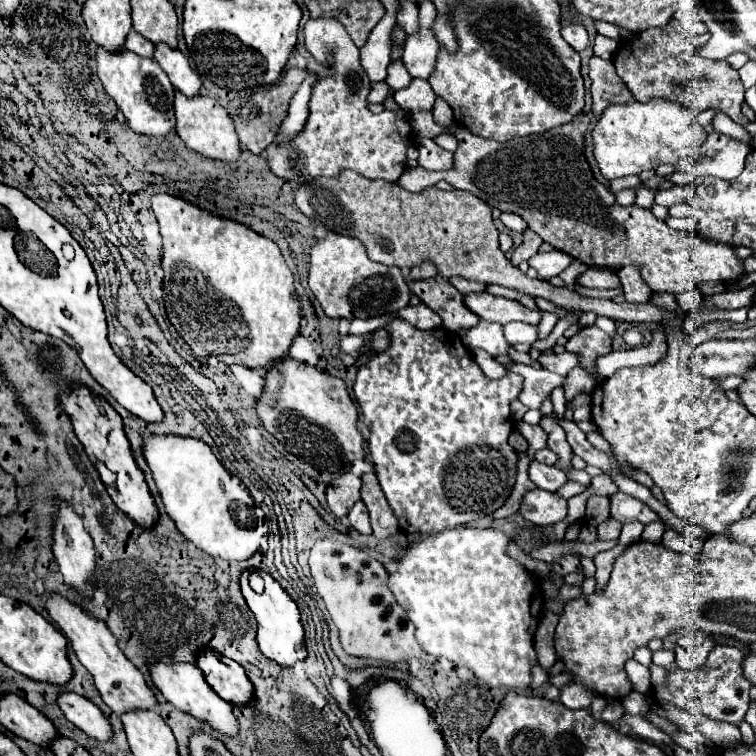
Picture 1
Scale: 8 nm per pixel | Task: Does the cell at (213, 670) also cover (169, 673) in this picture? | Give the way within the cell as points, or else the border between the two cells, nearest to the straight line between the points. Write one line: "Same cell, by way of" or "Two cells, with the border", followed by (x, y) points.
Two cells, with the border (195, 662), (200, 667), (206, 682), (214, 689), (214, 692), (235, 707)

